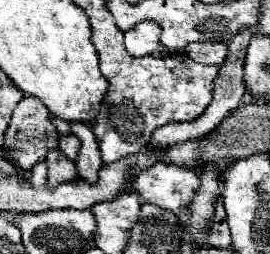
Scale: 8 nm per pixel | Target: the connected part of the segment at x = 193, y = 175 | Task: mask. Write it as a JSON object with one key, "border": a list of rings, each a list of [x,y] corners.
{"border":[[[158,161],[132,179],[132,189],[144,203],[180,217],[182,207],[188,207],[200,189],[200,173],[196,167]]]}

